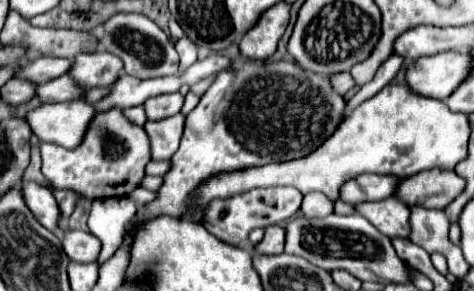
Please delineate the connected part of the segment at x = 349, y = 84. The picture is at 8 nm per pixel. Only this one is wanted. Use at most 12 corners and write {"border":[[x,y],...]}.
{"border":[[349,72],[333,74],[331,84],[343,96],[355,82]]}

